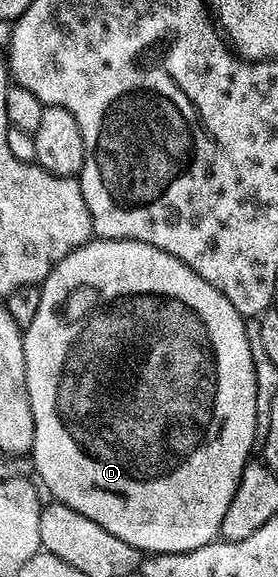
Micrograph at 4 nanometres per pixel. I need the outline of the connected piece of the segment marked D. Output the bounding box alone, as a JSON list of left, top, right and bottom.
[23,240,257,555]

